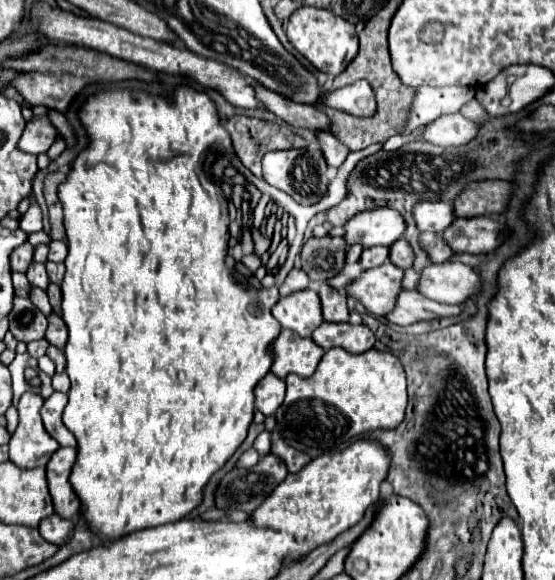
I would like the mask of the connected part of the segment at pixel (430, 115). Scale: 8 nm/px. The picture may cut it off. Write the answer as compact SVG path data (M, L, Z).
M417 88L411 118L403 134L411 134L409 126L421 126L437 120L437 116L459 112L463 104L467 104L475 96L475 88Z

